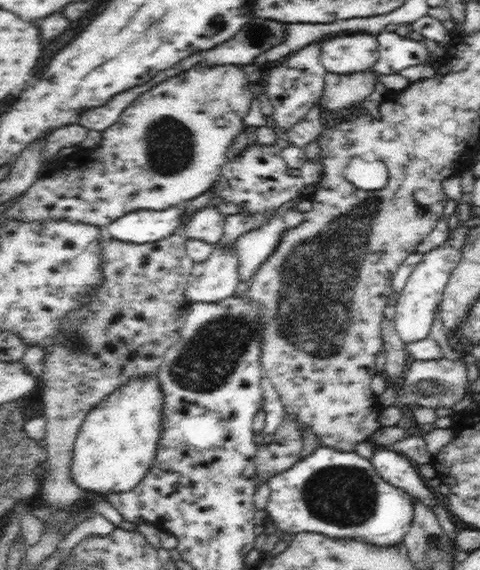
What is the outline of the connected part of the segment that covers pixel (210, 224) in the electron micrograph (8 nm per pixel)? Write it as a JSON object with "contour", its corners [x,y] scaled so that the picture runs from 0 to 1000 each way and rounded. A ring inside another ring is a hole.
{"contour":[[[431,361],[400,375],[400,384],[377,405],[390,421],[421,421],[450,430],[467,411],[471,381],[463,381],[446,361]]]}

